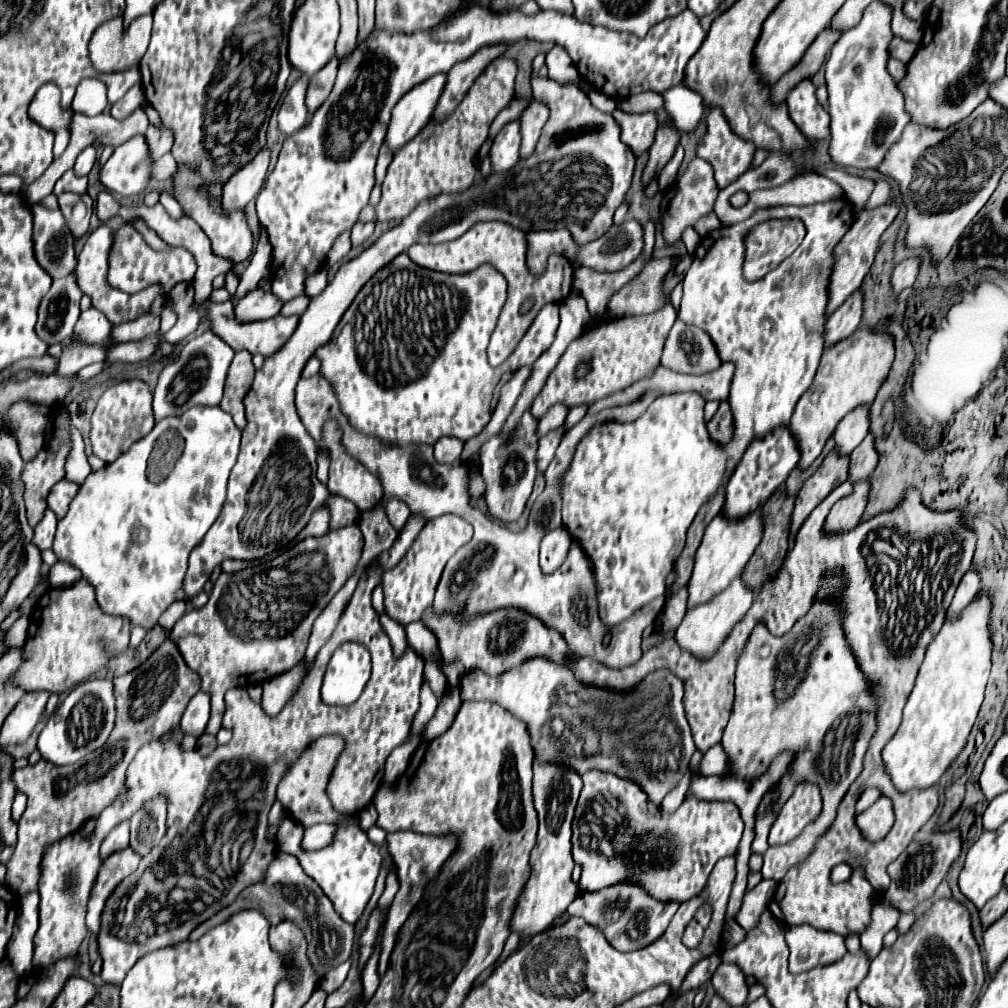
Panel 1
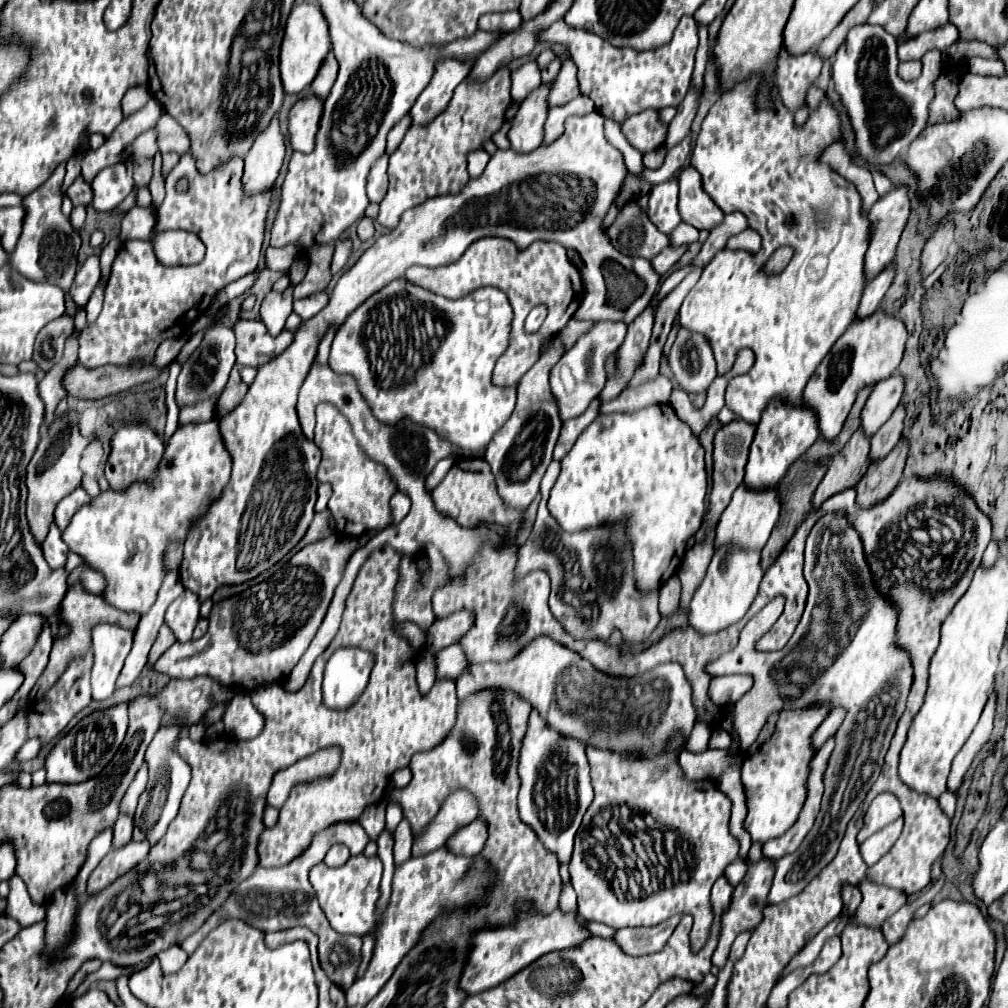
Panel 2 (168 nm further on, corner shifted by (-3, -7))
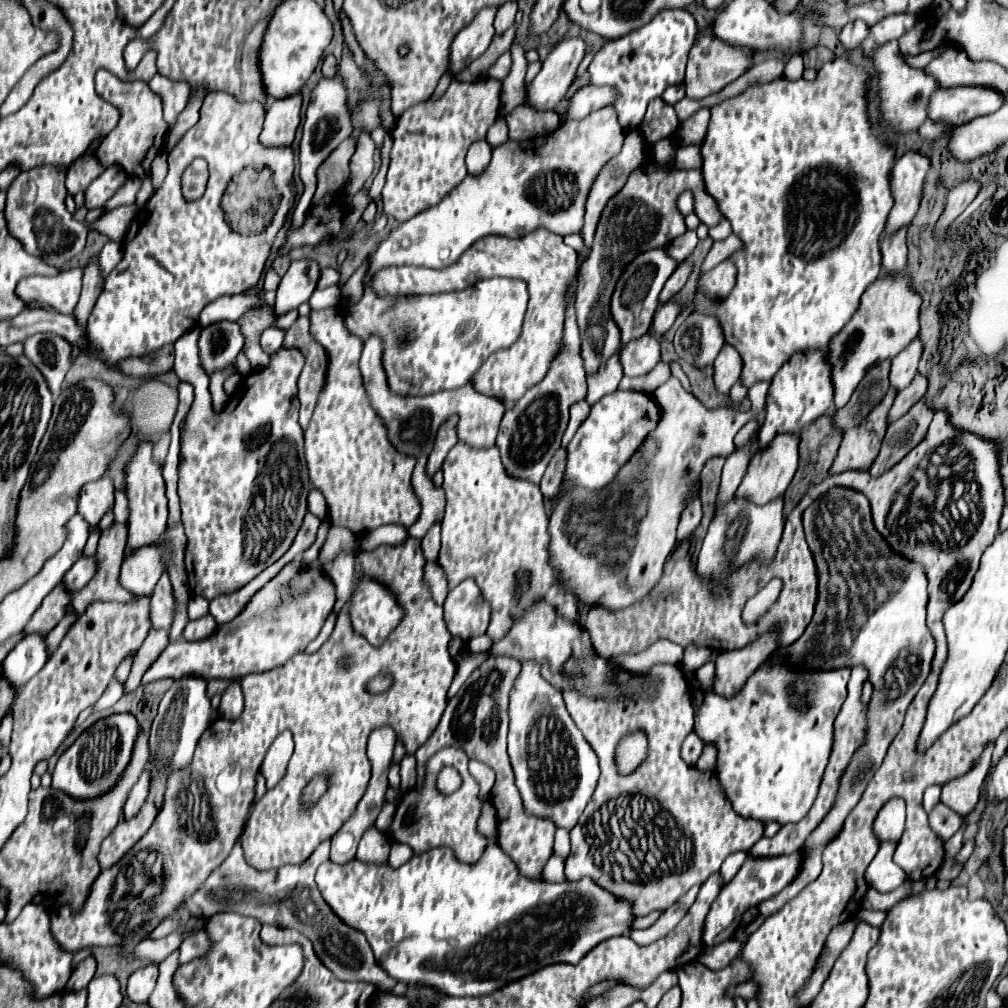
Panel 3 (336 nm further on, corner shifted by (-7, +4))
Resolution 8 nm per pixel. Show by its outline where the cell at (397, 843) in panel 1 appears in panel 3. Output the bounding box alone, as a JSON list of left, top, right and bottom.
[478,804,496,838]

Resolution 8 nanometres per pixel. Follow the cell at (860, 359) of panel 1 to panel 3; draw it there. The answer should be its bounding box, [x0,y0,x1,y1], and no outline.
[826,276,920,410]

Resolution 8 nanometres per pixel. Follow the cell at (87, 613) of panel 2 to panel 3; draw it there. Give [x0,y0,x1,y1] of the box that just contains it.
[72,522,136,612]

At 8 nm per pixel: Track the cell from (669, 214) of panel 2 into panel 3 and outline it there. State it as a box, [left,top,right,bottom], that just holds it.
[676,192,694,216]

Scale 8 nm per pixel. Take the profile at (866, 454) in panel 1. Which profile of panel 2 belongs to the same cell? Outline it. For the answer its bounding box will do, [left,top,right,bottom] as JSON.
[870,405,906,461]

